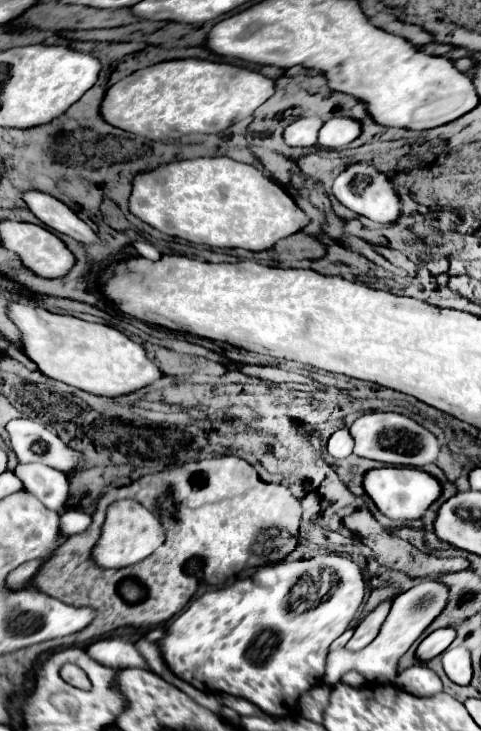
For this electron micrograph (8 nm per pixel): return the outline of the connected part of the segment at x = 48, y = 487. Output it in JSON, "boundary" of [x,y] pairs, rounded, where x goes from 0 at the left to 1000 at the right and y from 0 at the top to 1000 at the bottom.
{"boundary":[[[42,635],[29,648],[46,657],[54,670],[62,670],[96,695],[133,700],[129,689],[141,679],[141,657],[129,646],[87,635]]]}

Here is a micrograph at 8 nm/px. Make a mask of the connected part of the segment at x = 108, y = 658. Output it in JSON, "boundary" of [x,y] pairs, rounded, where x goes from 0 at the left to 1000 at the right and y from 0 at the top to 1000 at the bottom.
{"boundary":[[[220,873],[204,876],[183,884],[183,895],[208,906],[208,908],[229,908],[233,914],[245,911],[295,911],[295,917],[312,917],[304,903],[291,897],[279,881],[245,876],[245,873]]]}

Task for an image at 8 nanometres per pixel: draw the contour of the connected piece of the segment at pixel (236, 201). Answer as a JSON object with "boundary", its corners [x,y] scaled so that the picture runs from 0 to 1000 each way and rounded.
{"boundary":[[[482,216],[366,219],[312,235],[279,238],[266,287],[349,323],[366,323],[441,339],[507,339],[524,345],[557,342],[578,328],[624,317],[640,306],[636,293],[611,279],[611,274],[595,265],[586,254],[578,254],[570,246],[557,246],[528,227],[491,222]]]}

